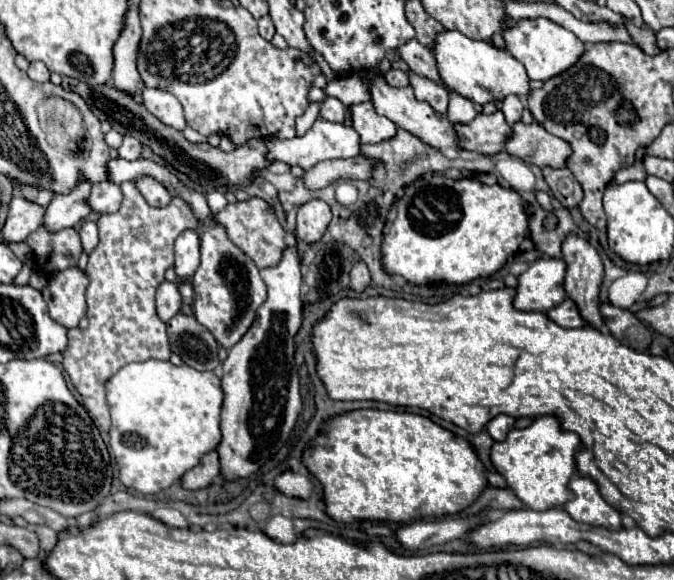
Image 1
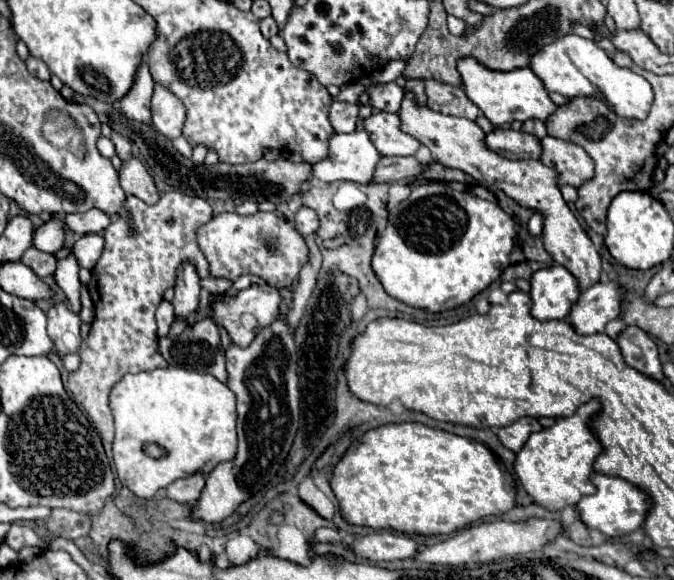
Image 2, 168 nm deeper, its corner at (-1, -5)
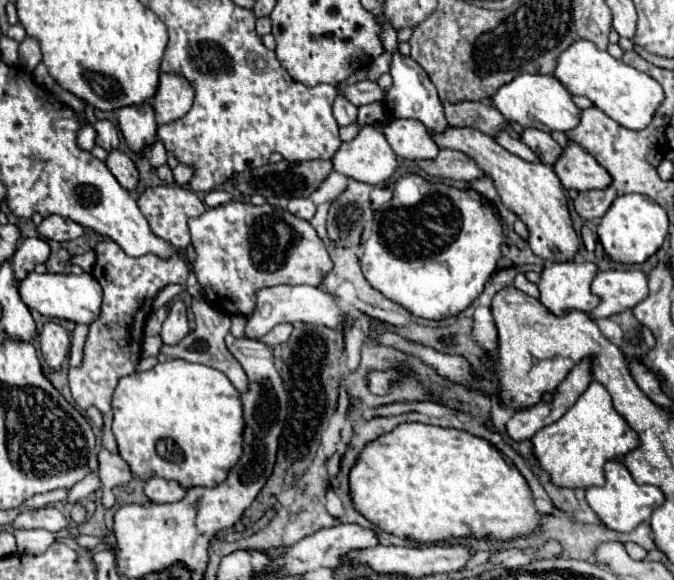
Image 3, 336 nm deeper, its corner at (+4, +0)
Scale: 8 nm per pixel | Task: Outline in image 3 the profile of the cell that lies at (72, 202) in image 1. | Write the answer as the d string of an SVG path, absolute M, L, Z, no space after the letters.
M27 238L21 242L17 252L13 254L13 270L15 270L15 280L21 282L27 274L33 272L37 264L47 262L49 258L49 244L43 238Z

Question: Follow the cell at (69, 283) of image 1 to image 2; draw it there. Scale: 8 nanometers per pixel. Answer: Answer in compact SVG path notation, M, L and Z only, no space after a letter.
M58 301L48 309L48 335L54 341L58 355L76 353L80 349L80 325L80 315L74 313L68 303Z

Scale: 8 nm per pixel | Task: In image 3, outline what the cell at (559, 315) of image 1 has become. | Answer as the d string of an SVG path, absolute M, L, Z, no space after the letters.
M641 270L599 272L591 290L601 298L601 304L591 312L591 318L609 318L647 298L647 274Z

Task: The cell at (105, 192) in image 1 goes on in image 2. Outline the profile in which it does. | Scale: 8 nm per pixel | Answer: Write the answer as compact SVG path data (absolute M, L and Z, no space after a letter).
M92 209L92 211L86 211L86 213L72 213L72 215L66 215L66 225L68 229L76 231L78 235L86 235L86 233L100 233L104 231L108 225L110 225L110 215L100 211L100 209Z

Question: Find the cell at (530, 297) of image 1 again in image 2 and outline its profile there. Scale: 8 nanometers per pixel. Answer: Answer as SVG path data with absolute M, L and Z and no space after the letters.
M562 265L538 269L530 279L532 309L530 315L540 321L566 319L580 289L574 275Z

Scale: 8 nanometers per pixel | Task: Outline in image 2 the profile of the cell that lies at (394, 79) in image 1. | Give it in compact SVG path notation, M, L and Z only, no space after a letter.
M394 81L384 83L384 85L376 85L370 89L370 105L380 111L398 113L402 97L404 97L404 89Z

